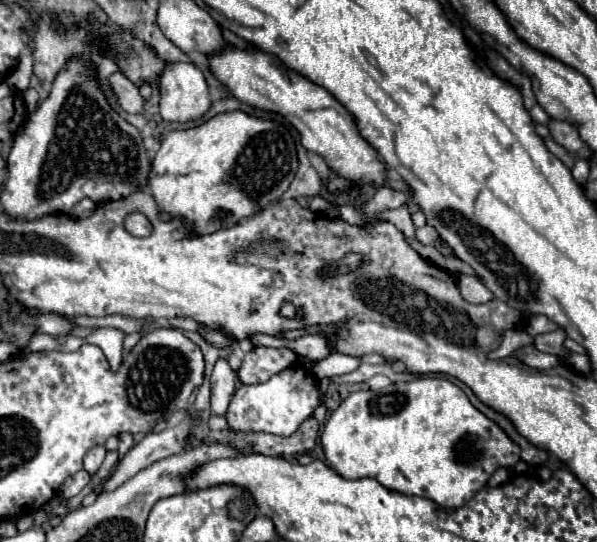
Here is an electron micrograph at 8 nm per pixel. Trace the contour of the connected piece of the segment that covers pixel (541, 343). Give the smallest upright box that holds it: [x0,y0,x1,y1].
[533,329,565,355]

